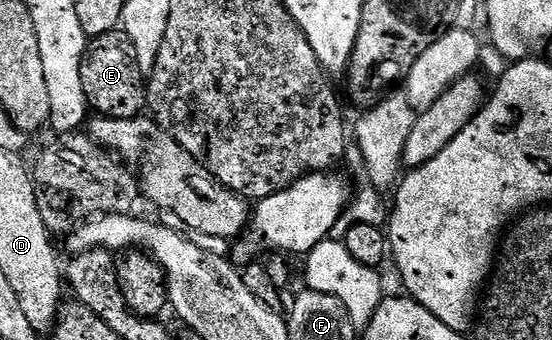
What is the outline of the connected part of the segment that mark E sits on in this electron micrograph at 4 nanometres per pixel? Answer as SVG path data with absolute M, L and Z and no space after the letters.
M121 29L89 39L80 68L80 84L89 109L104 118L136 118L146 106L144 71L136 60L136 48Z

